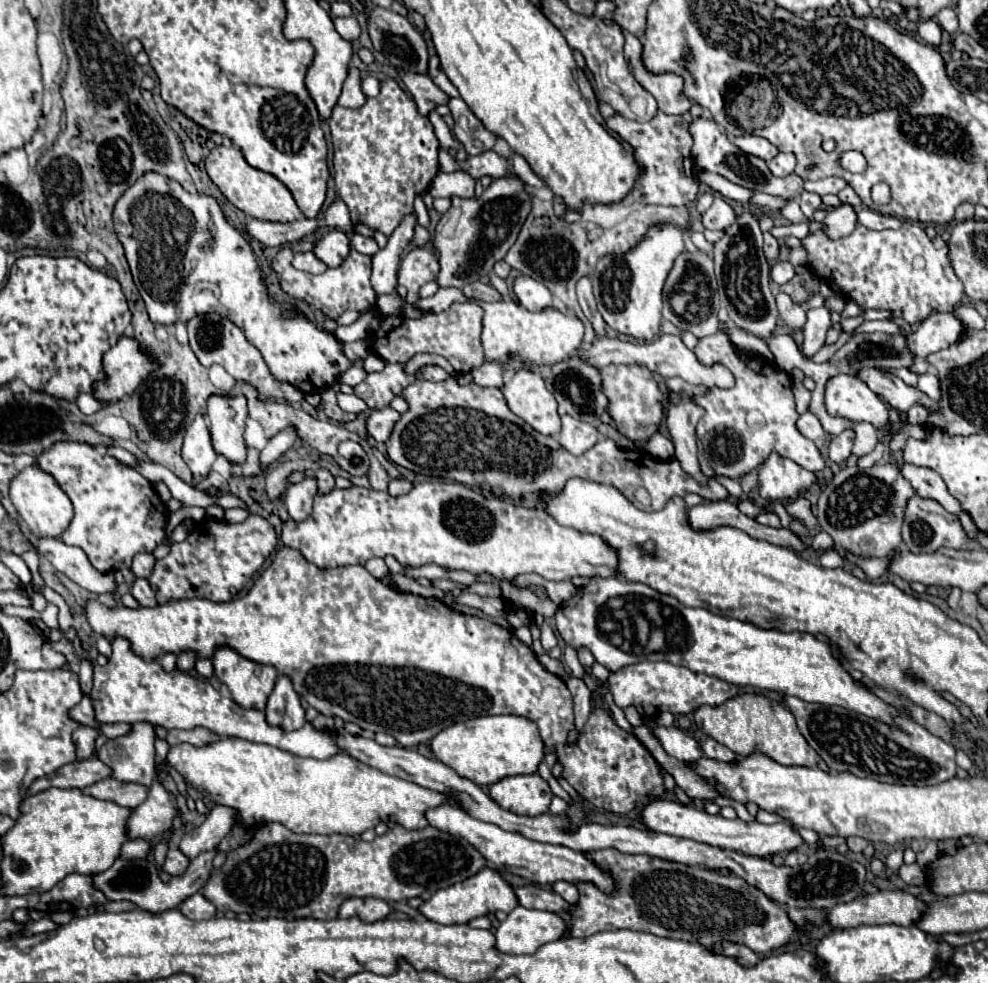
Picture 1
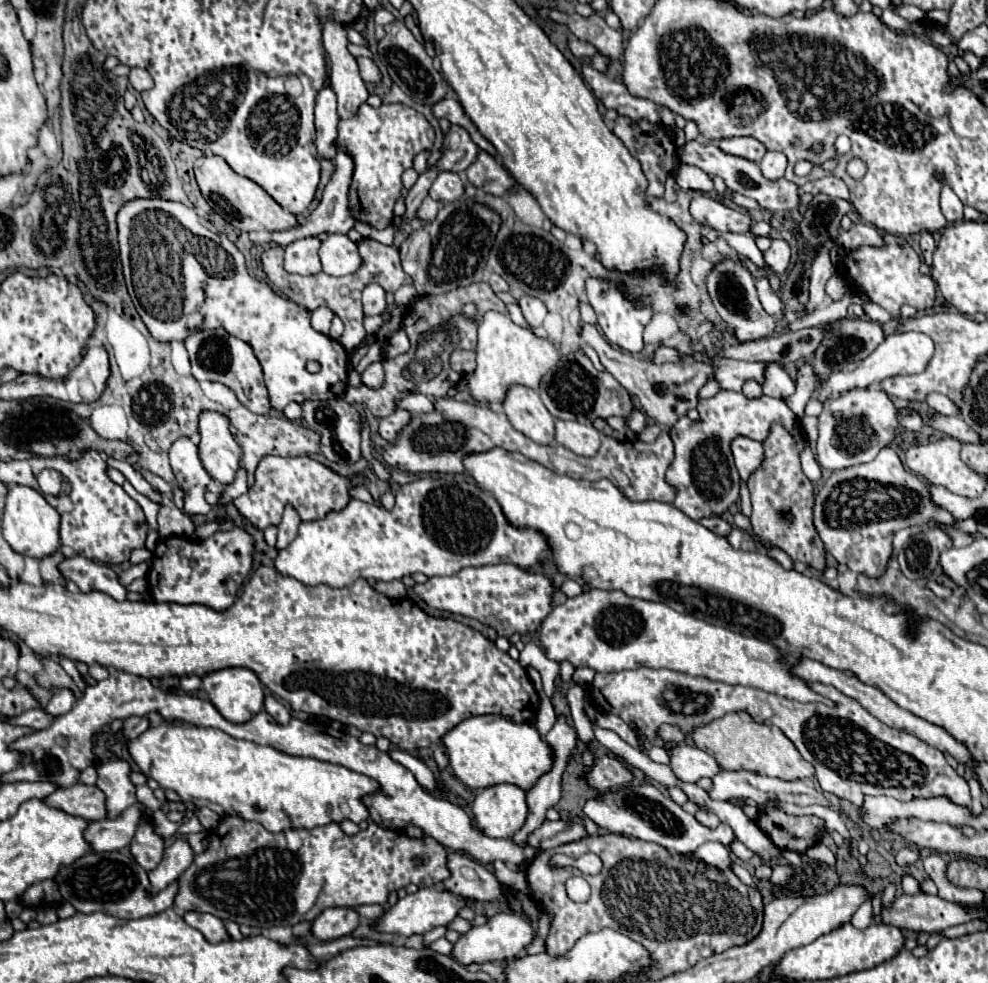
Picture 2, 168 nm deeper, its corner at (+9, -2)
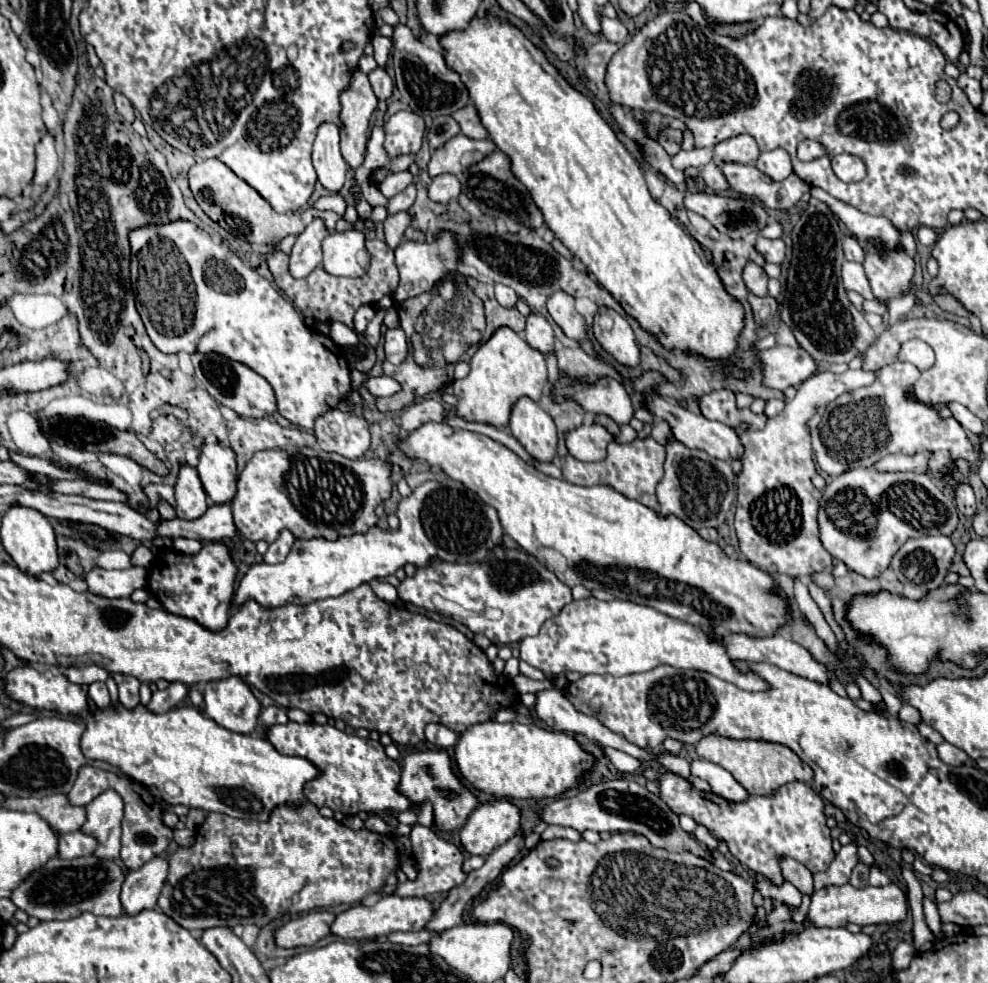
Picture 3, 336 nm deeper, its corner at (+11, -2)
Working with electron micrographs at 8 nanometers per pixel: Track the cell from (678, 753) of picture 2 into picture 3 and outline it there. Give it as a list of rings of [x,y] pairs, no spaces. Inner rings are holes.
[[[706,759],[692,761],[692,775],[706,779],[712,787],[712,793],[724,797],[726,801],[744,801],[748,797],[746,789],[720,765],[714,765]]]

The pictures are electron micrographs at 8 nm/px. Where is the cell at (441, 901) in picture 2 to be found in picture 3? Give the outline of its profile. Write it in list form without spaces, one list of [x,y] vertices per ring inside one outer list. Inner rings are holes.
[[[386,895],[380,897],[378,903],[366,907],[366,905],[356,905],[340,915],[336,915],[334,923],[330,925],[332,935],[342,937],[342,939],[374,939],[378,935],[390,935],[394,931],[420,931],[426,923],[428,917],[432,917],[434,909],[432,903],[426,899],[418,897],[396,897],[396,895]]]

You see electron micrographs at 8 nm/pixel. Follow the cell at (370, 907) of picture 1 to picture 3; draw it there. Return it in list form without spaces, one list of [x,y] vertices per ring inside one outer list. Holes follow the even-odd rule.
[[[328,911],[318,913],[304,913],[298,919],[290,919],[282,927],[274,931],[274,943],[276,947],[304,947],[314,945],[318,939],[330,933],[330,925],[334,921],[334,915]]]

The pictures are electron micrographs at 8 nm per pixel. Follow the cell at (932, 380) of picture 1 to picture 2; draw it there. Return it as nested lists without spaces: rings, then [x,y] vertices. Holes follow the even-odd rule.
[[[928,393],[926,395],[926,403],[936,409],[938,413],[944,413],[944,415],[956,415],[958,413],[958,407],[942,393]]]

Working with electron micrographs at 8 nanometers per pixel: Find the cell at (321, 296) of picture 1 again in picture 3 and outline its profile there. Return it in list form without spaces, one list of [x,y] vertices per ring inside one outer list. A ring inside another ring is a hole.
[[[368,239],[368,253],[372,257],[368,271],[362,277],[334,277],[326,273],[322,267],[316,267],[308,277],[304,279],[294,279],[288,271],[288,257],[282,251],[274,251],[268,257],[268,267],[274,275],[276,285],[292,299],[294,307],[304,315],[304,317],[314,317],[324,323],[332,321],[342,321],[348,327],[352,327],[352,317],[360,305],[376,305],[384,295],[392,295],[396,285],[398,285],[398,269],[394,263],[394,251],[378,239]]]

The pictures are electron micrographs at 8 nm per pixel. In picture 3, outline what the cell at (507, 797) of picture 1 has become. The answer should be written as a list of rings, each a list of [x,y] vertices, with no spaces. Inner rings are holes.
[[[510,801],[482,803],[460,831],[462,849],[470,855],[490,855],[516,835],[520,811]]]

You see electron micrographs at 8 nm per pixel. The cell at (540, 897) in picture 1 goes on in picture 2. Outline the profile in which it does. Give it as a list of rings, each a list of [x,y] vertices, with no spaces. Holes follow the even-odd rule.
[[[450,853],[450,871],[452,877],[444,885],[456,895],[476,901],[496,901],[506,895],[506,887],[488,867],[462,853]]]

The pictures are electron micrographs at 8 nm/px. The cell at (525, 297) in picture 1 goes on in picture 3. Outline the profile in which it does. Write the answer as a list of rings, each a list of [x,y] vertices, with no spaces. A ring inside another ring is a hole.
[[[532,313],[532,315],[526,319],[526,335],[524,335],[524,339],[526,339],[526,343],[528,343],[532,349],[540,351],[540,353],[546,355],[546,357],[548,357],[550,353],[554,353],[554,349],[556,349],[554,331],[552,331],[550,323],[548,323],[542,315],[538,315],[538,313]]]

